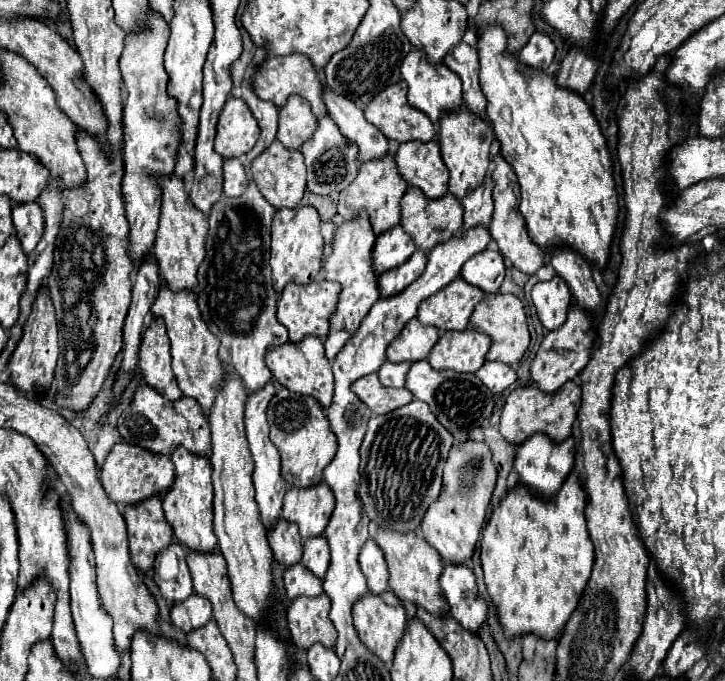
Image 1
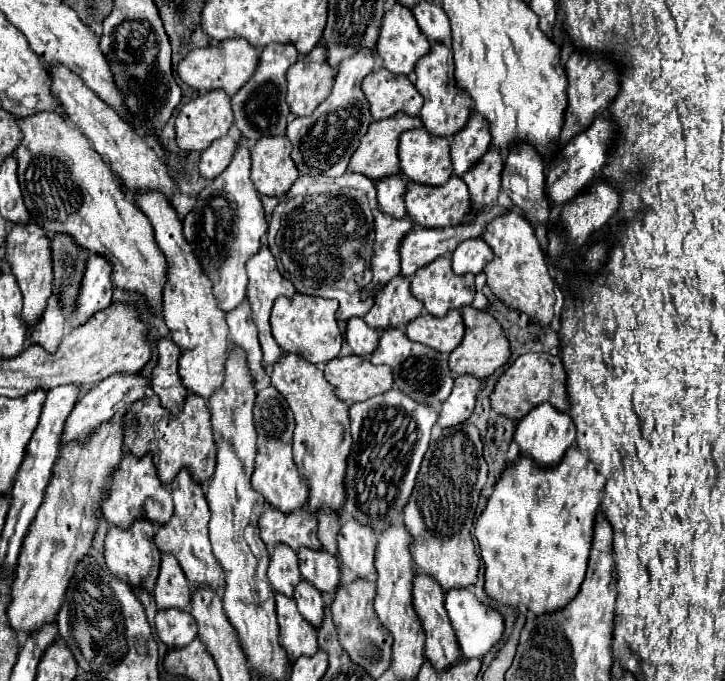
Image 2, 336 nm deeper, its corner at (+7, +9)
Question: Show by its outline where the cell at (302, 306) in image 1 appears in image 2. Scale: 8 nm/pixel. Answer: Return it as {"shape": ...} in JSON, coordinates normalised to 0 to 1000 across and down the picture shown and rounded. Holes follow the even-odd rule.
{"shape":[[[412,429],[404,432],[401,438],[388,435],[379,441],[374,455],[377,496],[390,511],[390,517],[415,517],[415,523],[432,535],[454,532],[468,520],[473,505],[473,490],[468,473],[462,470],[465,449],[468,449],[465,441],[421,435]]]}

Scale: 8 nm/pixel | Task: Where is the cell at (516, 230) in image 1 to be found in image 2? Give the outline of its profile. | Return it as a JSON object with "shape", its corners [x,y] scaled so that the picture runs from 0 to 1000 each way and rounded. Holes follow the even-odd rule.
{"shape":[[[699,308],[672,329],[666,352],[677,361],[683,373],[683,379],[666,396],[672,402],[672,417],[677,420],[680,432],[691,438],[699,449],[724,458],[743,479],[757,479],[766,464],[766,414],[757,405],[752,373],[732,329],[719,314]]]}

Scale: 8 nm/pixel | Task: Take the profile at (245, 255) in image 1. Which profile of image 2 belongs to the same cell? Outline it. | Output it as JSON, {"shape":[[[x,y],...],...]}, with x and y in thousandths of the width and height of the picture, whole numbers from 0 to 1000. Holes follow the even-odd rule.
{"shape":[[[330,200],[327,220],[313,250],[291,264],[274,285],[266,308],[252,323],[252,344],[266,364],[280,399],[294,414],[294,435],[305,455],[319,458],[341,438],[338,385],[360,364],[360,349],[368,341],[366,308],[354,279],[343,264],[346,220],[338,200]]]}

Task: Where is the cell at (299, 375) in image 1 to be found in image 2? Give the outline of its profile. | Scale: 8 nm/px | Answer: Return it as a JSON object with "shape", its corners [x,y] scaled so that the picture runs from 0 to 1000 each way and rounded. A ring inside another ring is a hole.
{"shape":[[[390,520],[374,540],[374,564],[393,581],[407,608],[404,673],[415,699],[426,708],[426,749],[451,746],[470,752],[476,737],[476,681],[484,658],[481,640],[481,593],[465,584],[459,567],[448,558],[446,543],[410,520]]]}

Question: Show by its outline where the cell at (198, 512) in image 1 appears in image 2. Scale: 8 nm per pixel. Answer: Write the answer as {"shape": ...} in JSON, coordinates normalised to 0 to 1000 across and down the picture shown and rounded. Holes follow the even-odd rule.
{"shape":[[[250,687],[250,693],[241,699],[241,705],[236,708],[236,722],[239,722],[239,734],[241,734],[241,752],[239,752],[233,769],[217,772],[214,802],[222,811],[239,814],[247,822],[258,852],[266,860],[288,860],[288,863],[299,866],[310,858],[310,852],[308,852],[308,834],[299,825],[299,819],[294,816],[294,808],[288,799],[288,740],[283,734],[283,722],[263,702],[258,687]]]}

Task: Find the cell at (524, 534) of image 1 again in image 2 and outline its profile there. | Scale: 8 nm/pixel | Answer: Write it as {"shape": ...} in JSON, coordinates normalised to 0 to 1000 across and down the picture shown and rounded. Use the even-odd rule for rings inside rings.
{"shape":[[[788,655],[766,687],[746,687],[730,670],[716,670],[694,690],[683,711],[666,755],[655,769],[655,790],[661,796],[669,828],[669,869],[688,887],[721,890],[738,902],[766,899],[785,887],[799,869],[807,849],[812,805],[818,793],[818,769],[832,731],[834,705],[821,690],[821,681],[807,673],[796,655]]]}

